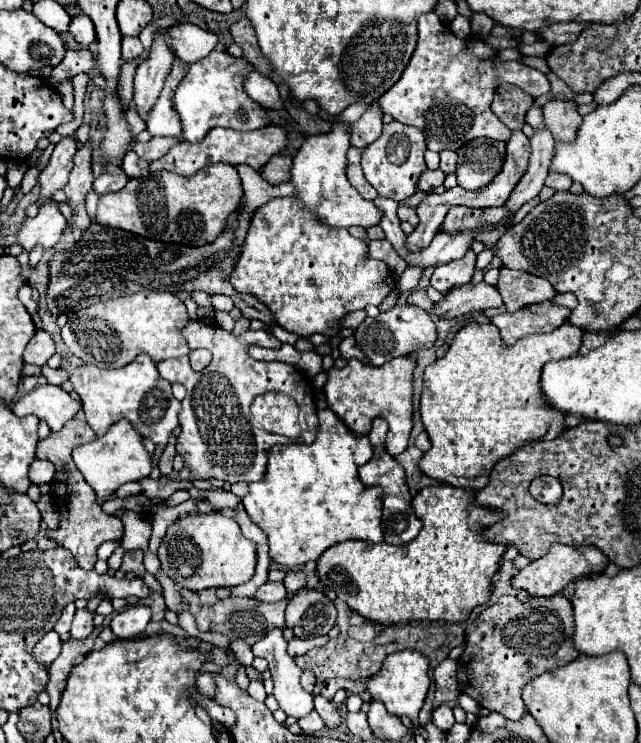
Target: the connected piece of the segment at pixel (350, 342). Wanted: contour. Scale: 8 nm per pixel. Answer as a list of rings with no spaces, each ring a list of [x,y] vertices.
[[[347,337],[347,339],[343,339],[343,341],[339,343],[339,353],[341,353],[341,357],[343,357],[345,361],[349,361],[349,359],[359,359],[359,361],[367,363],[367,357],[355,347],[355,339],[353,339],[353,337]]]

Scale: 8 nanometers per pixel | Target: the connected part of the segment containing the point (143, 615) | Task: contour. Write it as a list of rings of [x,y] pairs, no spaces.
[[[133,605],[121,613],[115,615],[111,621],[111,631],[119,639],[135,639],[145,633],[145,627],[151,619],[151,611],[145,605]]]

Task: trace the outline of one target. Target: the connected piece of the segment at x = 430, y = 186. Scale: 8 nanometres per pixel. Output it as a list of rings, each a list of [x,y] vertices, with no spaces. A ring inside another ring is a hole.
[[[435,169],[435,171],[425,171],[421,177],[419,177],[419,189],[421,191],[433,191],[437,187],[441,187],[445,181],[445,173],[441,169]]]

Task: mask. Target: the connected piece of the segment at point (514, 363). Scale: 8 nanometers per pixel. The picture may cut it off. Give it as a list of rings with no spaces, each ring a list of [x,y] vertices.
[[[469,323],[459,329],[447,353],[431,363],[423,373],[425,385],[421,393],[421,419],[431,441],[431,449],[421,457],[419,469],[431,479],[477,491],[485,487],[485,483],[489,481],[489,471],[499,459],[511,455],[525,443],[555,439],[557,435],[561,435],[565,415],[559,415],[559,411],[551,411],[551,407],[543,403],[543,395],[539,395],[539,375],[541,367],[547,361],[575,355],[581,345],[581,335],[583,331],[579,331],[577,327],[563,323],[551,333],[525,335],[509,347],[501,341],[497,327],[491,323]]]

